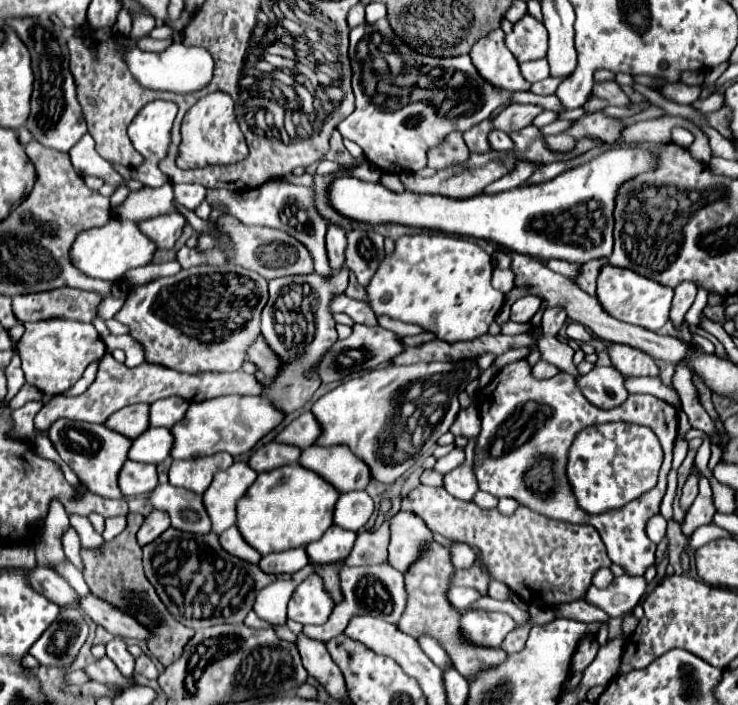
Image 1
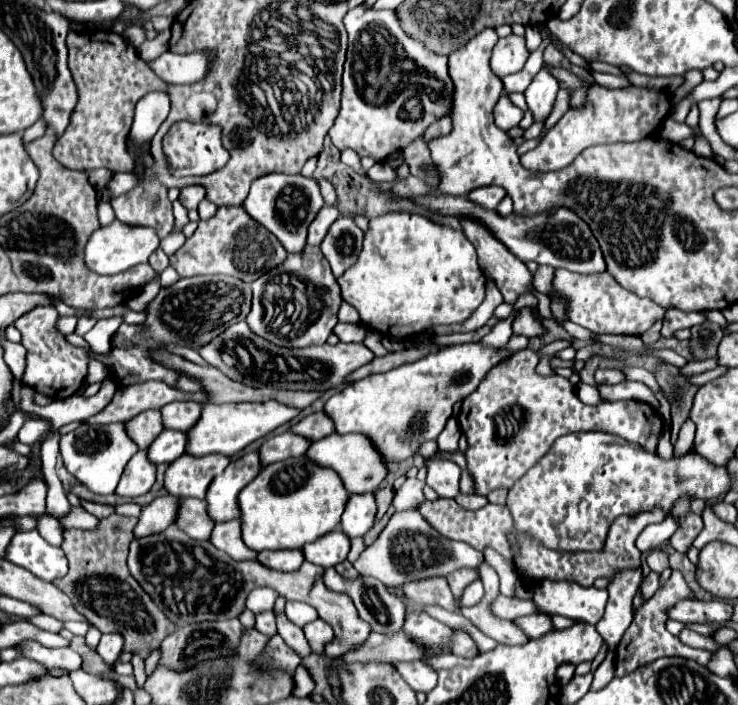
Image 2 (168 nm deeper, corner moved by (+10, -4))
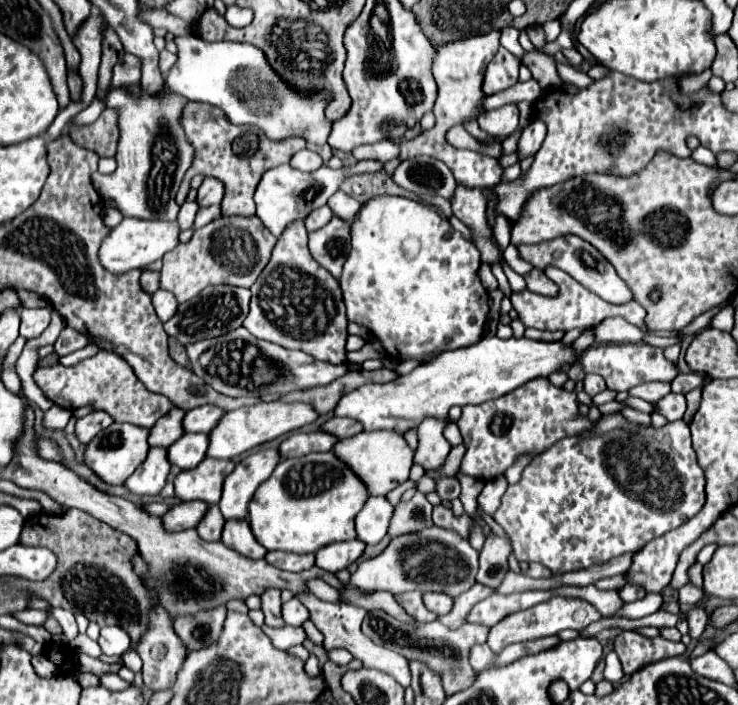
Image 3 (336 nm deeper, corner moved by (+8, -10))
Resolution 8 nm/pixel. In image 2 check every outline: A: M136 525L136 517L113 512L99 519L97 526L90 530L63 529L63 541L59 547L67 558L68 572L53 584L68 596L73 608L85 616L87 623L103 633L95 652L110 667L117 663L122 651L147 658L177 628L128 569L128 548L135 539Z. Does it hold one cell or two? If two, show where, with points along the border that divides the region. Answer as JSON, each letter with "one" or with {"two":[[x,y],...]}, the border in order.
{"A":{"two":[[103,633],[116,631],[123,639],[123,650]]}}

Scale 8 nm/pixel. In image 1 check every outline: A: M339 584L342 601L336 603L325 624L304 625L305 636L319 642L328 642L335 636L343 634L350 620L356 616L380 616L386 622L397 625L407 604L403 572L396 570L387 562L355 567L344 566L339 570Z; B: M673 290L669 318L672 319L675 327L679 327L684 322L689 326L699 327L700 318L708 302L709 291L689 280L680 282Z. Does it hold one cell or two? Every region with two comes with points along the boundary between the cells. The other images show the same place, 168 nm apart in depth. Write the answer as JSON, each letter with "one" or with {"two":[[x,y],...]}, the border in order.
{"A":"one","B":{"two":[[696,284],[694,300],[684,315],[685,321]]}}

